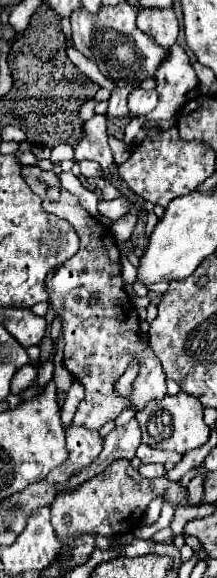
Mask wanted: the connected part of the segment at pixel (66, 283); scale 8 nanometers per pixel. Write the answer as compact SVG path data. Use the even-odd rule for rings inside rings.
M61 188L61 198L57 204L43 200L43 208L63 220L67 220L81 238L81 246L73 258L50 275L47 280L49 304L55 310L55 316L61 320L63 338L65 338L65 368L85 386L85 398L79 402L79 408L73 416L75 426L89 430L99 430L103 424L115 420L125 408L133 406L137 412L147 406L151 400L159 400L167 394L165 372L161 362L155 358L153 350L141 344L139 338L139 316L123 292L121 264L109 258L107 248L107 228L87 214L79 204L79 198ZM99 294L99 302L89 306L89 298ZM137 360L139 374L129 398L115 396L113 382L127 370L129 362Z

